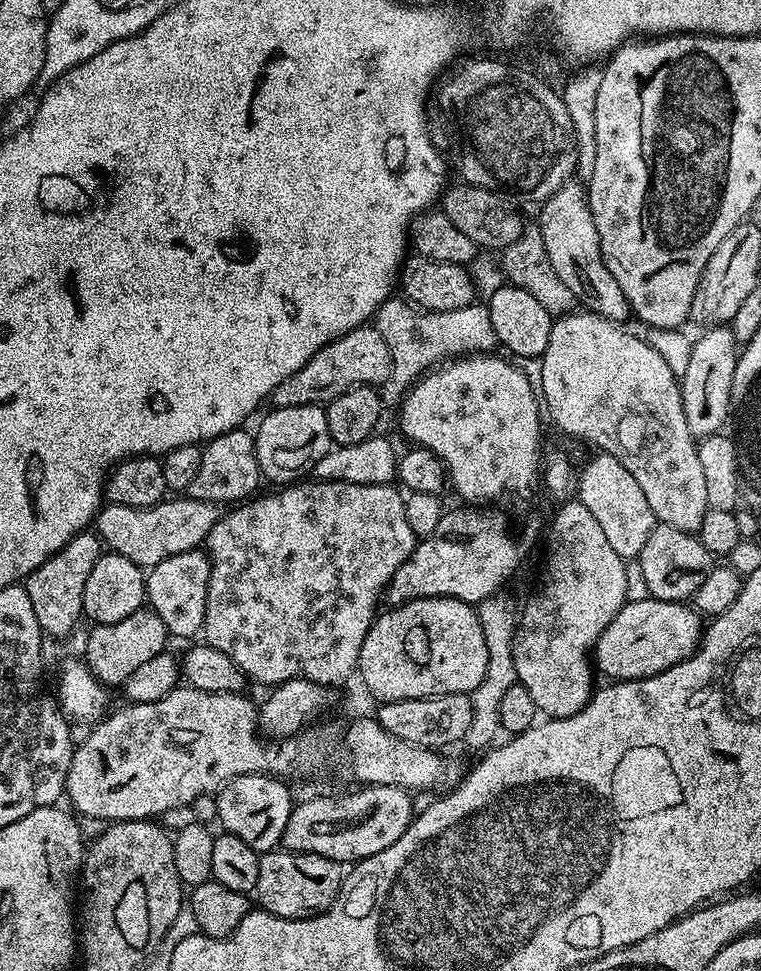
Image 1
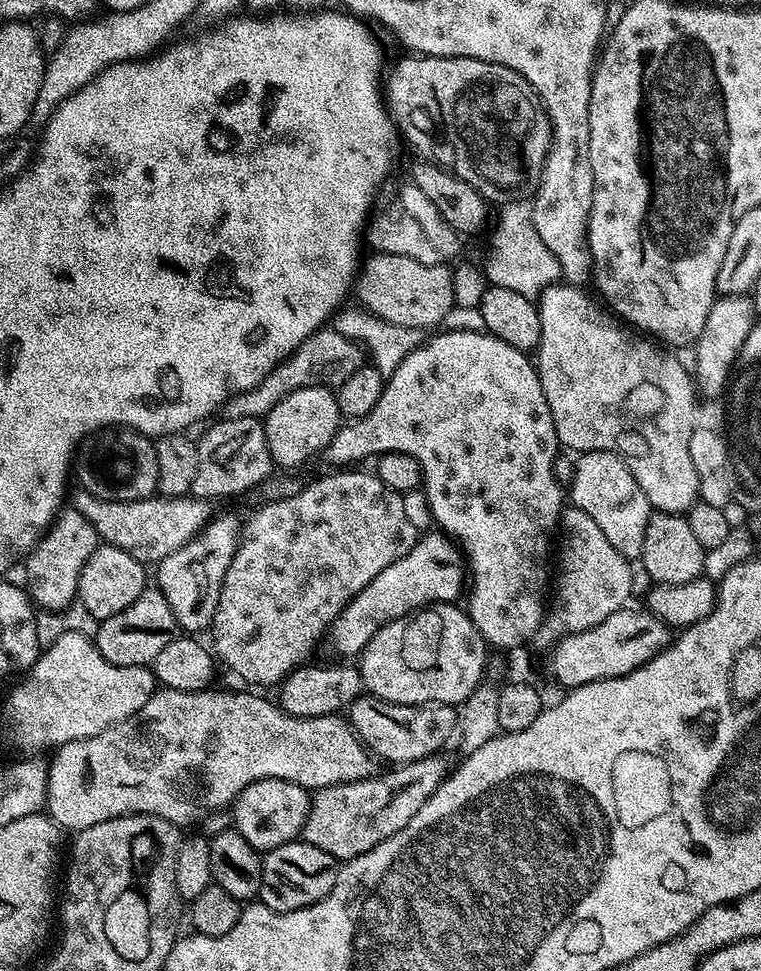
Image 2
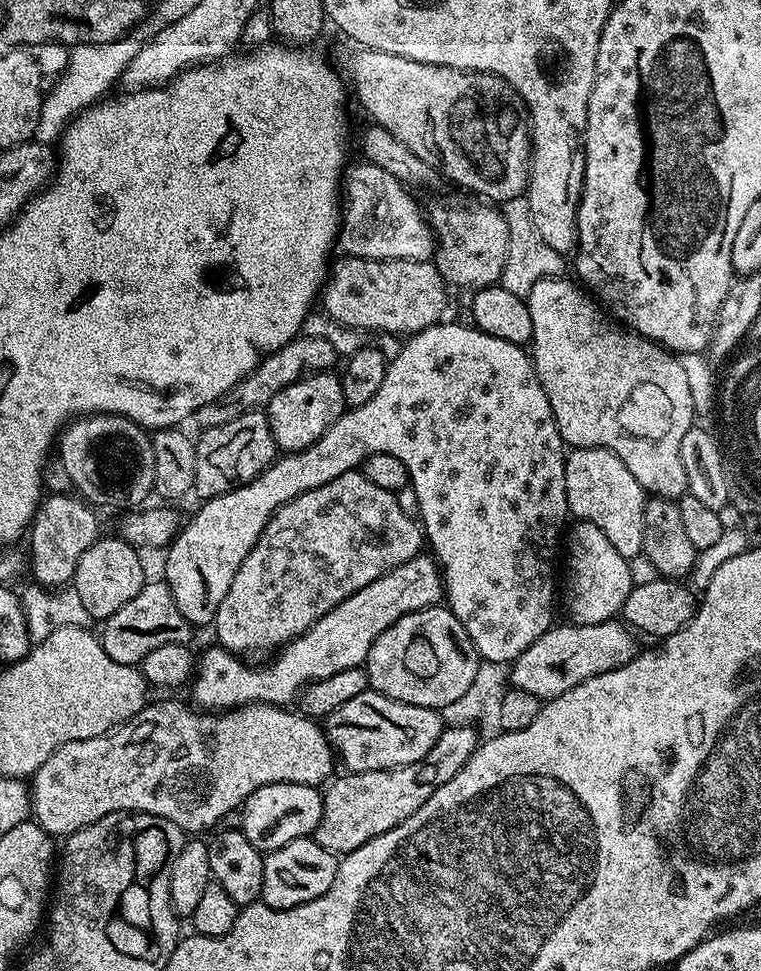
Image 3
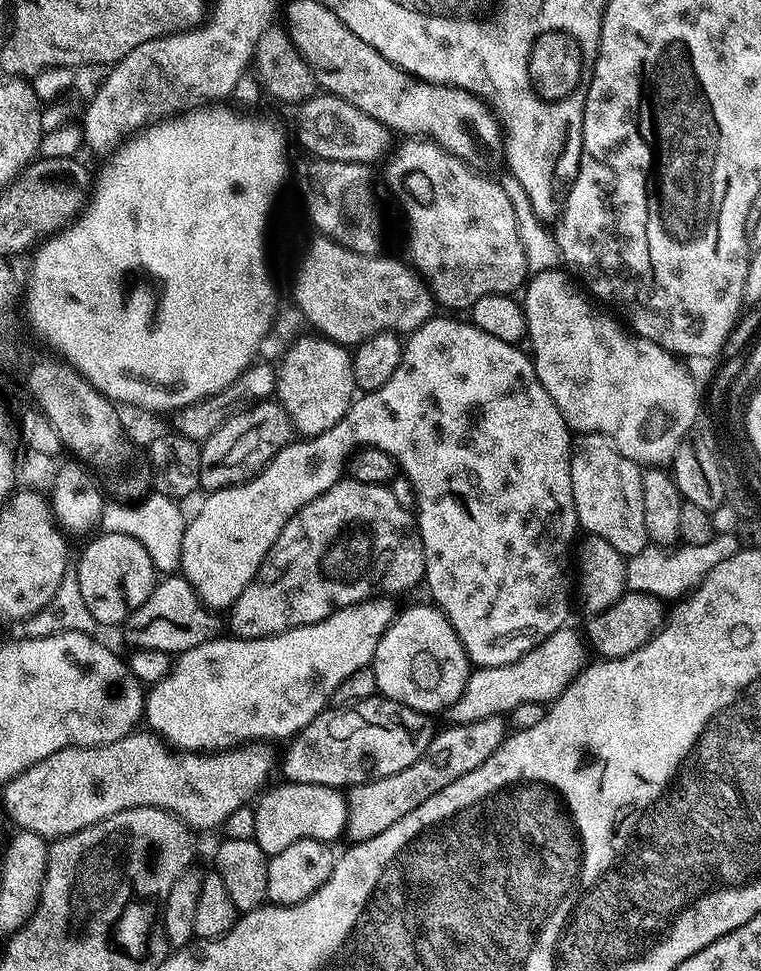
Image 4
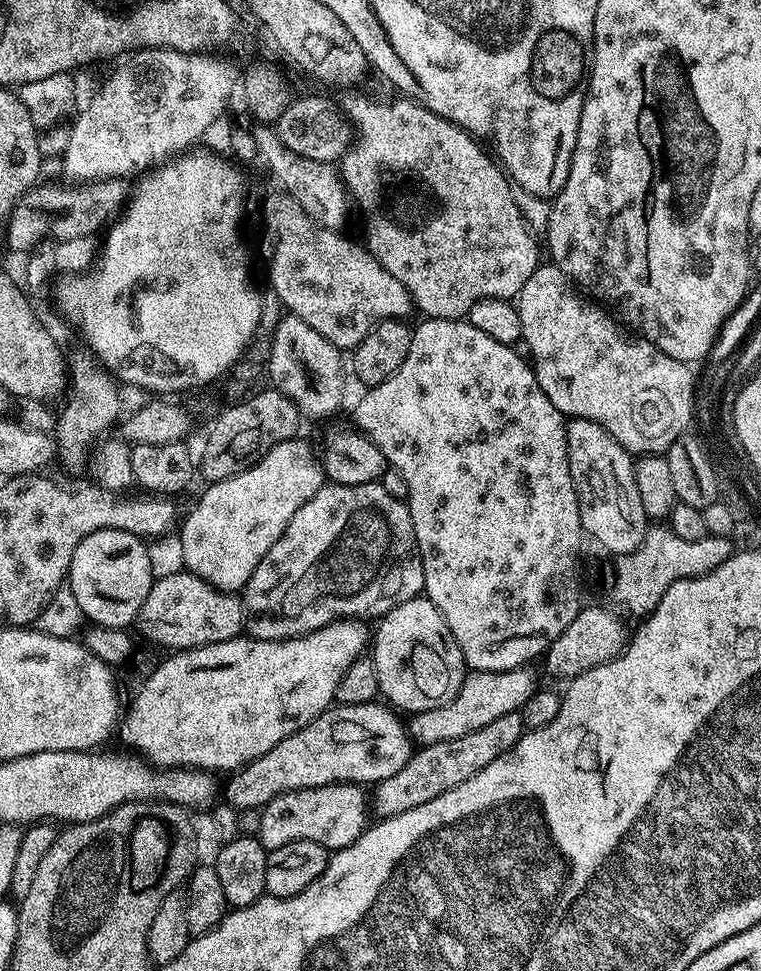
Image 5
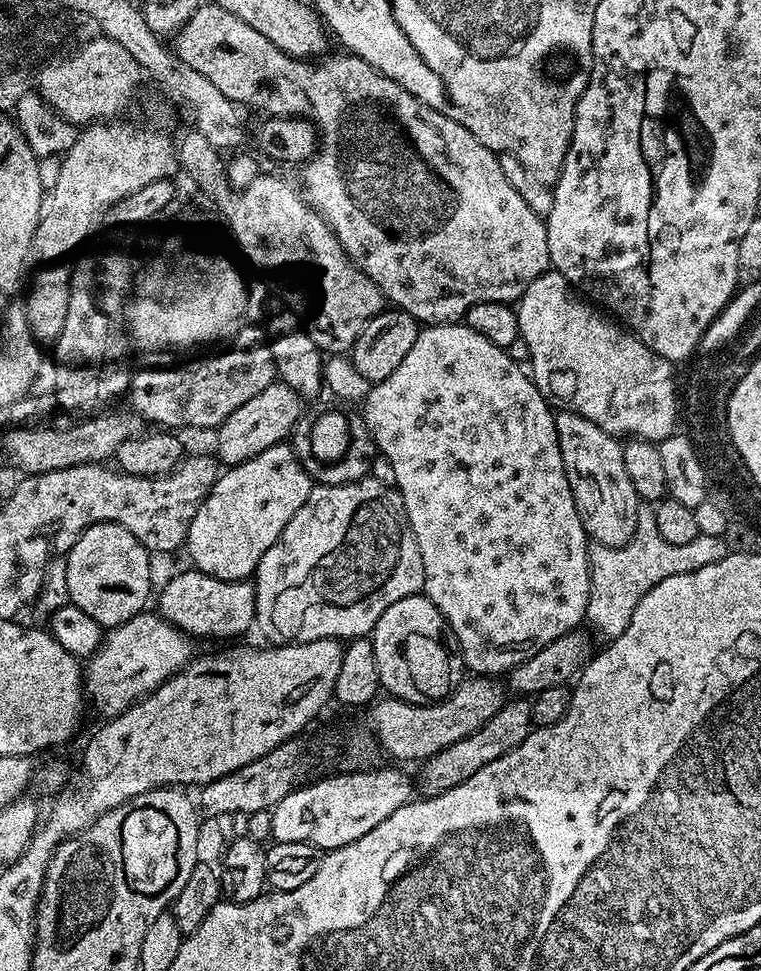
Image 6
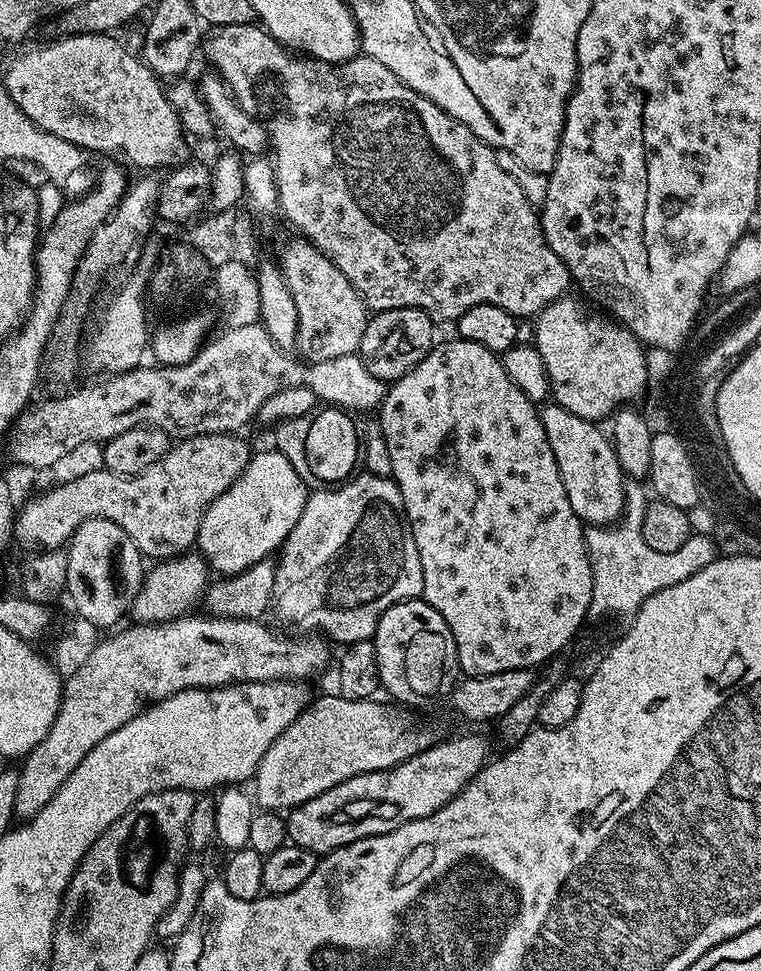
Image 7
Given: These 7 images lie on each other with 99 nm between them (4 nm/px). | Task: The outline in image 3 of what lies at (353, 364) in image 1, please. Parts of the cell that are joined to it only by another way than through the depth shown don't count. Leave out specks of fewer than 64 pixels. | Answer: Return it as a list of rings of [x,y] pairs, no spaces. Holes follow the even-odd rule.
[[[301,334],[292,343],[282,346],[277,352],[267,356],[251,374],[239,380],[234,386],[230,386],[226,394],[214,398],[214,402],[206,402],[206,406],[197,410],[195,423],[200,423],[201,429],[226,426],[226,422],[234,422],[234,418],[242,414],[267,409],[274,394],[278,394],[278,390],[286,390],[286,386],[298,382],[303,376],[313,376],[315,372],[335,369],[336,361],[338,361],[337,352],[325,338]]]

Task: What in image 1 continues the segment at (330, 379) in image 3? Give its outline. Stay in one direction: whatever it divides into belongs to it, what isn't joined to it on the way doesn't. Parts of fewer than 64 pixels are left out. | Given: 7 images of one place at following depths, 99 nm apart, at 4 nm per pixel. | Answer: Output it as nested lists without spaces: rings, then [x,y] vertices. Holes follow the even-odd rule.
[[[299,404],[298,406],[286,406],[285,408],[272,408],[269,416],[254,428],[256,441],[256,458],[260,467],[260,475],[265,481],[273,480],[273,485],[287,486],[301,478],[307,477],[313,471],[320,458],[334,447],[330,428],[326,422],[324,408],[318,404]]]

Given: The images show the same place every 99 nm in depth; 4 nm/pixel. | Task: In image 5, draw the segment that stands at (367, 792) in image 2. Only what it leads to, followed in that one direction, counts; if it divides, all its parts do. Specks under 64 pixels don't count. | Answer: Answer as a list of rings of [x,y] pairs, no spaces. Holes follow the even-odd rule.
[[[519,712],[502,714],[502,718],[494,718],[494,722],[482,726],[482,730],[473,730],[470,734],[462,734],[462,738],[450,738],[450,742],[434,742],[425,744],[413,751],[411,758],[390,778],[375,785],[370,792],[370,808],[377,812],[377,817],[397,816],[406,810],[414,810],[414,806],[422,806],[430,802],[430,798],[438,798],[438,794],[446,794],[446,790],[454,790],[466,778],[478,774],[494,758],[509,752],[524,735],[526,729]]]

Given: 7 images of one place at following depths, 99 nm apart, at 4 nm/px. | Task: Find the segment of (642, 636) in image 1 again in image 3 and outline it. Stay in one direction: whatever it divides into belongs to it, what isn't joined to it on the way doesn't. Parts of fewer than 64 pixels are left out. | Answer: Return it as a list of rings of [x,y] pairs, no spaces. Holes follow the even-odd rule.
[[[619,619],[601,624],[563,623],[557,623],[541,634],[511,663],[511,687],[526,690],[526,694],[534,694],[541,702],[547,702],[566,694],[566,690],[578,686],[583,680],[626,666],[626,662],[638,655],[637,633]]]

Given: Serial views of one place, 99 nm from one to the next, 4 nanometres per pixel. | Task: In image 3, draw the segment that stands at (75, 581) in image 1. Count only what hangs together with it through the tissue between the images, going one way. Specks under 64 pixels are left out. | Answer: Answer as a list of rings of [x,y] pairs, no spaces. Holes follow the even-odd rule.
[[[45,495],[30,525],[30,572],[32,568],[33,576],[31,579],[43,589],[63,589],[71,585],[78,570],[78,558],[82,558],[82,554],[86,554],[86,550],[90,550],[90,546],[101,535],[100,528],[96,525],[97,513],[93,505],[85,502],[79,495],[71,495]]]

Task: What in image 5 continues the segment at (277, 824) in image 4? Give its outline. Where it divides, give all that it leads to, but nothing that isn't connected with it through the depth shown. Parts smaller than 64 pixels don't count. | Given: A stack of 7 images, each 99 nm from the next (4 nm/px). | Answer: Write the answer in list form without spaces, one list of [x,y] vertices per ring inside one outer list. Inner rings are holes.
[[[327,784],[283,792],[259,809],[261,830],[258,839],[262,847],[269,850],[299,840],[318,842],[323,848],[339,850],[354,843],[364,831],[364,808],[366,812],[366,792],[358,784]]]

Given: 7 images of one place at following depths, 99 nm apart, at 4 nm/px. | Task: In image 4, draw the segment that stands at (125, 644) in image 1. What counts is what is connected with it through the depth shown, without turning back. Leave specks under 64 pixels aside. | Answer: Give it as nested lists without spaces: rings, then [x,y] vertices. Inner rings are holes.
[[[168,574],[153,587],[150,598],[138,606],[124,621],[124,640],[133,649],[149,648],[179,654],[202,646],[202,642],[217,635],[216,620],[196,597],[196,592],[180,574]]]

